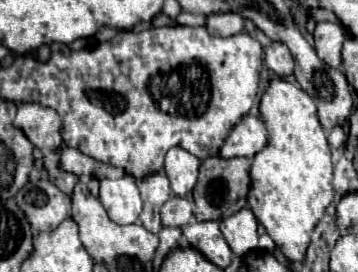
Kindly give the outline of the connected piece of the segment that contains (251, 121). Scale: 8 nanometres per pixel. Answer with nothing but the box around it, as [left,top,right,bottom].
[220,114,268,160]

